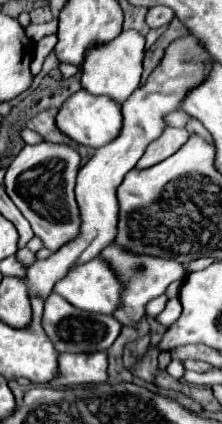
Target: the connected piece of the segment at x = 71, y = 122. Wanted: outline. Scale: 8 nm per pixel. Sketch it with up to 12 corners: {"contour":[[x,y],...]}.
{"contour":[[79,90],[55,126],[77,144],[101,148],[121,130],[121,106]]}

